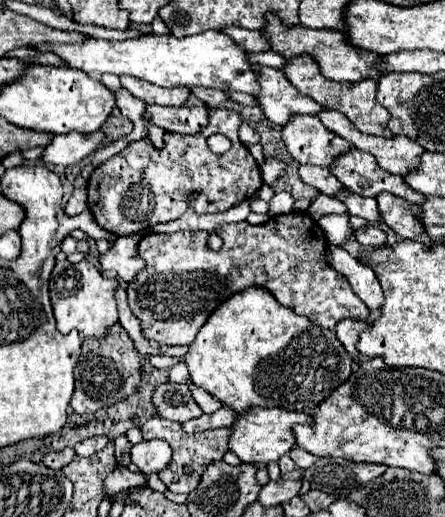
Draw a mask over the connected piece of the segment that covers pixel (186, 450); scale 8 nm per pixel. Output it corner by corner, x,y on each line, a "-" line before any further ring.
155,415
153,419
149,419
147,423
141,425
141,433
143,433
143,439
165,439
169,441
171,449
173,449
173,459
171,463
161,471
159,479
167,485
169,491
173,493
191,493
203,471
207,469
207,465
211,461
217,461
217,459
223,459
223,453
227,451
227,441
229,441
229,429
211,429
211,431
203,431
203,433
191,433
187,435
181,425
177,421
169,421
169,419
161,419
159,415

